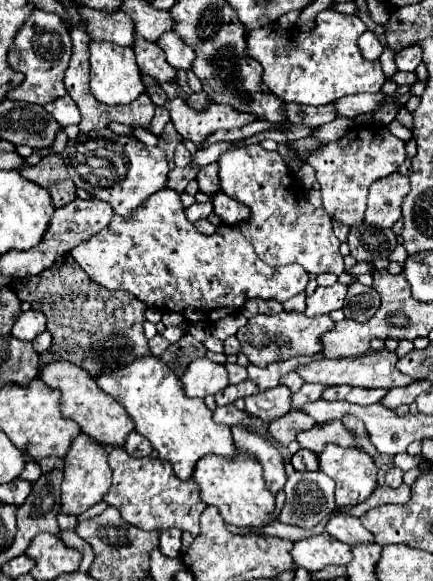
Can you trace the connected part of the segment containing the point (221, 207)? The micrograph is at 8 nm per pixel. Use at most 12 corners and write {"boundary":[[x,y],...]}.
{"boundary":[[222,191],[212,197],[214,213],[236,225],[250,217],[246,205],[230,199]]}

